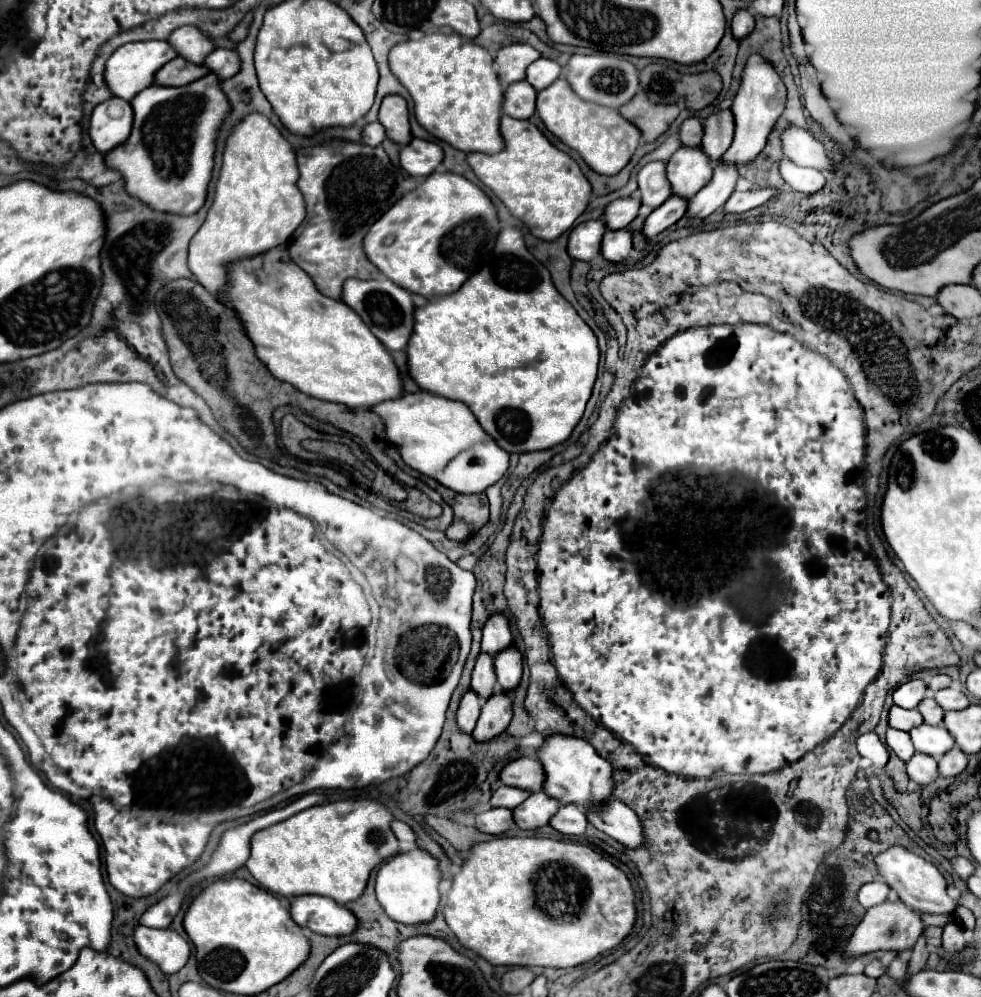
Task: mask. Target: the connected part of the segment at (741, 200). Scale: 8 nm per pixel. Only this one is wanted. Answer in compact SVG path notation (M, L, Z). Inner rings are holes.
M766 187L766 189L750 189L750 191L734 191L732 197L724 203L726 213L746 213L762 203L766 203L770 197L776 195L776 189Z

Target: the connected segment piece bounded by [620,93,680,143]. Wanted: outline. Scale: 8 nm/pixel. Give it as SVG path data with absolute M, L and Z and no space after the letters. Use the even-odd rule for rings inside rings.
M638 93L636 97L632 97L632 101L620 107L620 113L636 127L640 127L644 141L650 143L668 131L670 123L678 117L680 109L676 105L650 103L644 93Z

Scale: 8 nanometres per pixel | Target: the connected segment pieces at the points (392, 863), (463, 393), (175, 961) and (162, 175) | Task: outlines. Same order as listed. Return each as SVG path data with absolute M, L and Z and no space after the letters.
M412 849L406 853L394 855L390 861L386 861L376 877L376 897L388 917L392 921L404 923L404 925L418 925L418 923L430 923L436 915L438 907L438 861L428 855L422 849Z
M504 229L494 253L508 255L504 267L484 267L458 293L416 309L416 327L408 343L408 371L424 391L466 403L482 429L506 453L546 451L564 443L584 415L598 371L598 339L556 291L548 269L526 249L518 229Z
M140 925L134 931L134 941L140 953L156 961L166 975L178 973L190 959L190 945L172 927L152 929Z
M208 73L182 87L150 85L130 103L134 109L132 133L124 145L106 155L106 165L118 169L128 193L140 197L146 205L164 213L196 213L206 201L220 125L230 115L230 105L218 77Z

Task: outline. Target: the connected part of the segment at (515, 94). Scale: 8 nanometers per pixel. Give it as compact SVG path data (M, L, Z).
M528 81L508 85L504 95L504 113L514 119L528 119L536 111L536 89Z

